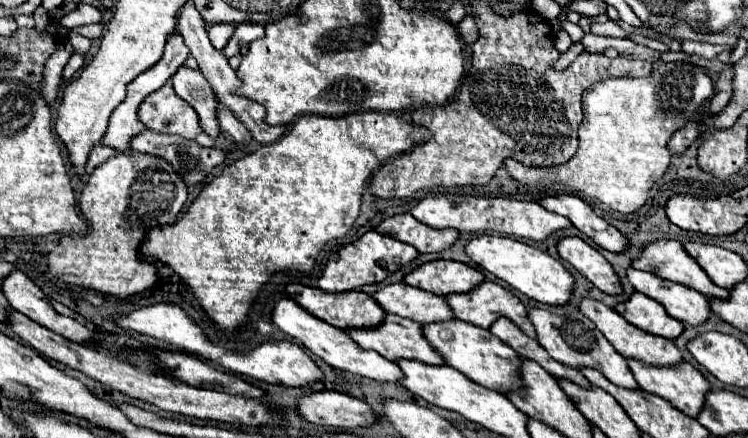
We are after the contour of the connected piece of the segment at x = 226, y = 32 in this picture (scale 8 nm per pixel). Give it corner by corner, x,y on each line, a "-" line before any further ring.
220,23
220,25
212,25
208,29
208,37
212,41
212,45
216,49
224,49
224,45
228,43
228,39
234,35
234,25
228,25
228,23

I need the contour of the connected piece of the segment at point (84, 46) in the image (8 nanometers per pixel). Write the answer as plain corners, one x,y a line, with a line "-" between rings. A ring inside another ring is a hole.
70,31
70,33
68,33
68,41
72,43
72,47
74,47
76,51
82,51
82,53
88,53
88,49
90,49
90,45
92,45
92,43
88,43
88,39
86,39
84,35
80,35
80,33
76,33
76,31

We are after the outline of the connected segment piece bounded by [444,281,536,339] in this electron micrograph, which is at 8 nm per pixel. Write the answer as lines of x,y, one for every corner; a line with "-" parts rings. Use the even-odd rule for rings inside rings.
482,281
480,285
476,285
474,289
470,289
470,291
466,291
466,293
450,293
450,295
446,295
444,299
446,299
446,303
452,307
456,319
468,321
468,323
478,325
478,327
482,327
482,329
488,329
500,315
504,315
504,317
512,319
528,337
536,339
534,327
532,327
530,319
526,317
526,307
520,303
520,299
518,299
514,293
510,293
508,289
500,287
500,285
494,283
494,281

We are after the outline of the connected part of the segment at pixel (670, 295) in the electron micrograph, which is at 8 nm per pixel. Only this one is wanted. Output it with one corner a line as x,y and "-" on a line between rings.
630,267
626,275
636,291
662,303
668,315
674,319
690,325
700,325
710,317
708,301
696,289
686,289
686,285
662,281
662,277
654,277
652,273
638,271
634,267

